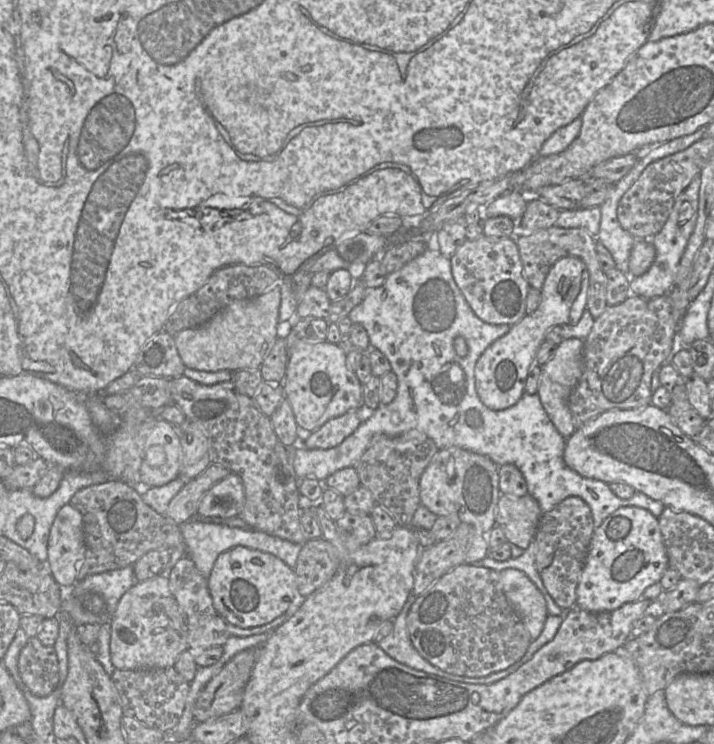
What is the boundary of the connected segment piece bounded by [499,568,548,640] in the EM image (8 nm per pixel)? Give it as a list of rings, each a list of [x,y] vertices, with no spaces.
[[[507,568],[499,573],[505,596],[521,617],[531,639],[535,640],[548,616],[543,594],[521,570]]]

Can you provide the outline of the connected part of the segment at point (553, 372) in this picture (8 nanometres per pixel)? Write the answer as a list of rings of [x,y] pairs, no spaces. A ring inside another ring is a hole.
[[[562,339],[552,357],[541,366],[537,395],[549,419],[557,431],[567,439],[576,429],[568,407],[568,398],[577,385],[583,371],[584,340]]]

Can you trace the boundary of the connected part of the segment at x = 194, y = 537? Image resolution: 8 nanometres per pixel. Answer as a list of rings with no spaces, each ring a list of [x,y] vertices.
[[[191,518],[180,525],[184,538],[186,555],[189,556],[196,565],[199,572],[208,579],[217,557],[235,547],[244,546],[255,550],[260,550],[275,555],[285,562],[293,570],[303,544],[292,543],[277,536],[267,534],[252,528],[230,527],[226,524],[205,522],[197,518]]]

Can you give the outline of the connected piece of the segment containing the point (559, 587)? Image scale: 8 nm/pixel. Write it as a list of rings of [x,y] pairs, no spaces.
[[[568,496],[539,520],[534,539],[537,543],[536,568],[556,604],[569,609],[576,603],[576,588],[588,555],[594,523],[588,504],[577,496]]]

